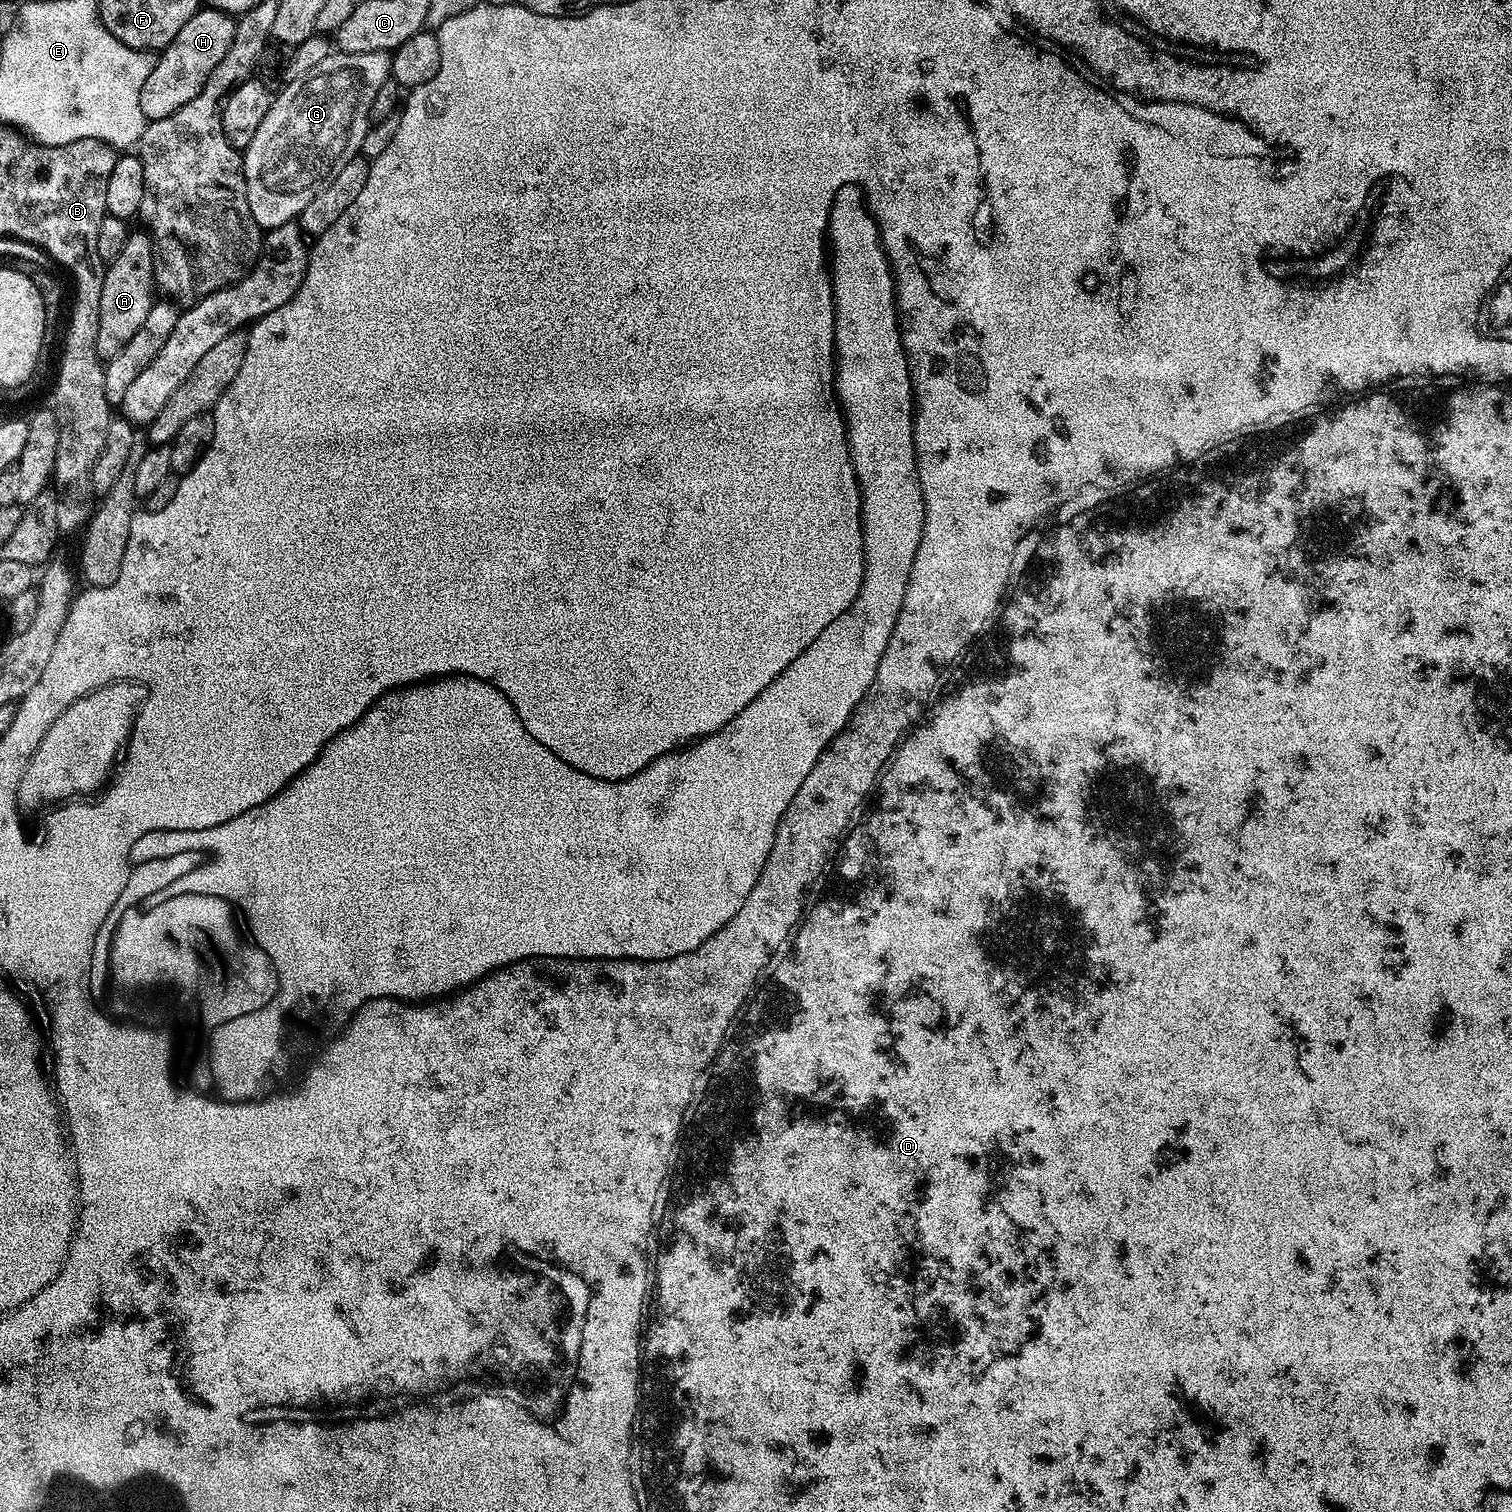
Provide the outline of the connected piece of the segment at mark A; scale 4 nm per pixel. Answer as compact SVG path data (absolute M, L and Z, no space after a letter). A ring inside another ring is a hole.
M133 231L129 235L126 246L122 246L122 251L118 253L118 258L107 261L104 269L102 303L98 305L98 342L96 343L96 353L100 355L101 361L104 362L112 360L114 354L118 354L118 350L122 350L122 346L126 346L126 342L130 342L130 338L134 338L134 333L141 328L142 322L146 322L146 314L150 314L154 303L152 271L158 268L158 260L156 264L155 258L152 257L154 245L151 236L143 231L140 232Z

